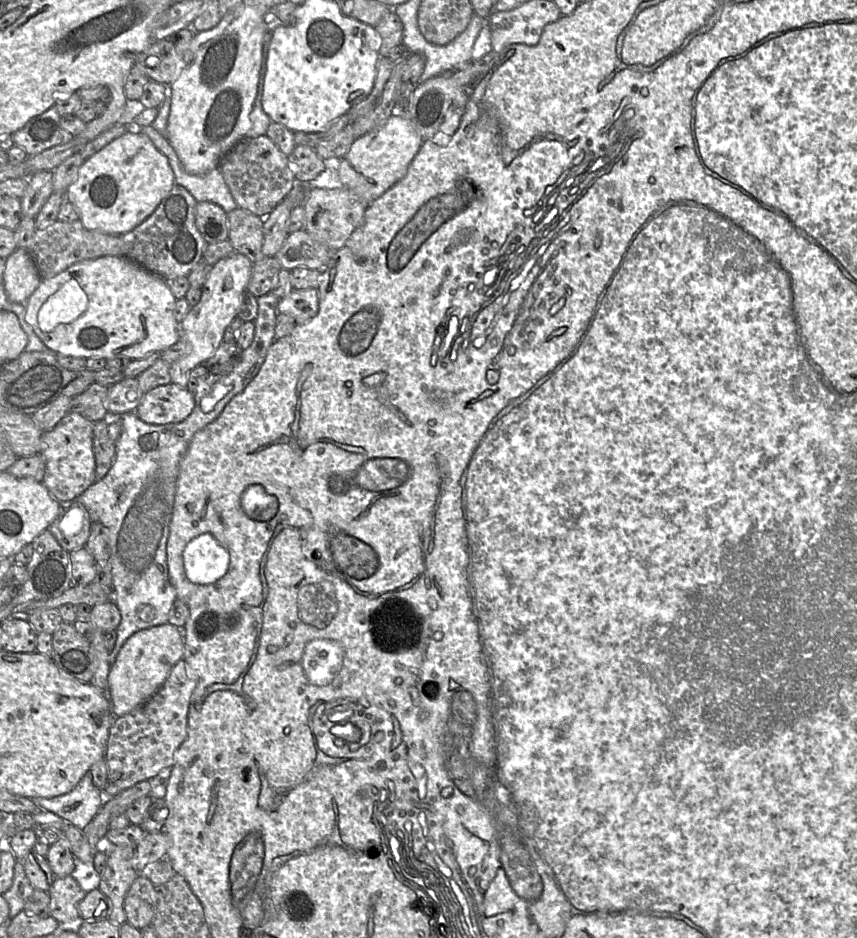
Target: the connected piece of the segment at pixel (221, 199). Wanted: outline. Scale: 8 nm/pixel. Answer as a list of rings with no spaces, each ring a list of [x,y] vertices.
[[[151,125],[142,127],[142,131],[150,138],[155,147],[167,157],[175,175],[175,182],[186,188],[197,202],[213,202],[221,206],[226,213],[238,207],[220,168],[214,168],[205,174],[191,174],[184,169],[166,137]]]

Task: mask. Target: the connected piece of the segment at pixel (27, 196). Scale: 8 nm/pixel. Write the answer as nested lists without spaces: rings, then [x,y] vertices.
[[[38,171],[29,179],[29,184],[21,200],[23,217],[34,218],[53,193],[53,171]]]

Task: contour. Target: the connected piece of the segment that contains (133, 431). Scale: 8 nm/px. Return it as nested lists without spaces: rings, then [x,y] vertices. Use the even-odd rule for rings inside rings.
[[[273,292],[257,297],[258,315],[254,320],[255,334],[251,345],[243,350],[239,363],[230,373],[225,375],[209,373],[205,380],[198,385],[198,390],[194,393],[195,407],[183,421],[169,424],[148,424],[138,417],[136,411],[121,414],[122,431],[117,441],[115,441],[116,456],[111,468],[101,480],[96,480],[73,500],[83,504],[92,522],[101,522],[109,529],[110,562],[113,579],[113,599],[110,600],[117,605],[121,614],[121,621],[116,629],[115,647],[109,654],[111,666],[116,661],[123,644],[131,635],[142,629],[168,623],[169,611],[177,595],[169,577],[166,544],[173,514],[181,460],[195,433],[216,420],[230,400],[238,393],[241,393],[260,371],[268,349],[275,341],[276,318],[279,313],[278,303],[280,299],[282,298],[279,298]]]

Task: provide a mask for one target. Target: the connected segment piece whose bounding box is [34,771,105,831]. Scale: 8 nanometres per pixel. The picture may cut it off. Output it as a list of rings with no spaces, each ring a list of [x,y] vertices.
[[[89,771],[68,793],[53,798],[36,798],[35,803],[43,810],[53,812],[83,831],[99,812],[105,797],[93,782]]]

